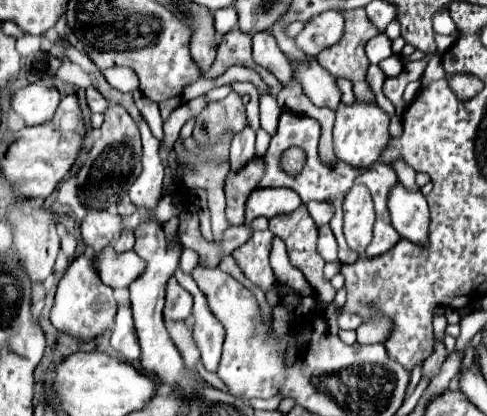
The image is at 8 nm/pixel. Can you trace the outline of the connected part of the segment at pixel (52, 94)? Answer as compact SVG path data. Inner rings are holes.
M30 83L22 89L16 89L10 97L10 103L26 125L40 125L52 119L60 103L60 93L54 87Z

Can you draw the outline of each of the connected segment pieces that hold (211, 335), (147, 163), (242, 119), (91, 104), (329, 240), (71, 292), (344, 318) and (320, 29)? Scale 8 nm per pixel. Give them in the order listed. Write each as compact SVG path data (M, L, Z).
M180 267L176 269L174 277L193 298L194 341L202 353L202 363L208 371L216 371L218 363L220 363L220 355L222 355L224 327L220 327L216 317L208 311L208 303L206 303L202 291L198 289L196 281L190 275L182 273Z
M146 121L140 123L140 133L142 133L142 147L144 147L142 173L132 183L128 193L130 193L130 199L136 207L154 209L158 199L160 199L162 179L164 179L164 165L162 165L162 159L158 155L160 141L150 133Z
M232 91L226 99L208 103L204 107L204 111L198 115L192 135L202 147L212 147L218 141L218 135L228 129L238 133L246 127L246 123L246 107L242 97Z
M86 87L86 103L88 103L88 109L90 111L98 111L98 113L104 113L104 109L106 109L106 99L98 93L98 89L96 87Z
M328 225L320 227L318 253L324 257L324 261L336 261L338 259L338 245L336 245L336 239L334 239L332 229Z
M80 255L72 261L72 265L68 267L68 271L64 273L64 277L58 283L54 307L50 311L50 321L58 331L66 335L76 337L78 341L90 341L102 335L104 331L112 329L116 305L118 303L114 299L114 291L100 281L92 265L92 259L88 259L86 255Z
M342 313L338 317L338 327L340 329L358 329L360 325L360 317L358 315L352 315L352 313Z
M324 11L306 23L304 31L296 37L296 43L306 55L318 55L322 49L336 45L342 35L344 35L342 13Z

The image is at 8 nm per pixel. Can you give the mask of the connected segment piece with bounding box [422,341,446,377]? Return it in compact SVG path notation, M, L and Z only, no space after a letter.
M436 341L436 343L434 343L434 353L424 361L424 371L422 371L422 375L424 375L424 377L434 377L434 373L440 369L440 365L442 365L444 359L446 359L444 343L442 343L442 341Z

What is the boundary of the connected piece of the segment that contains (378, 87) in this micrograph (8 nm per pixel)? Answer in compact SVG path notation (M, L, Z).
M370 65L370 69L368 69L368 83L370 83L370 87L372 87L372 91L376 95L378 95L378 91L382 91L384 81L386 81L384 71L378 65Z

